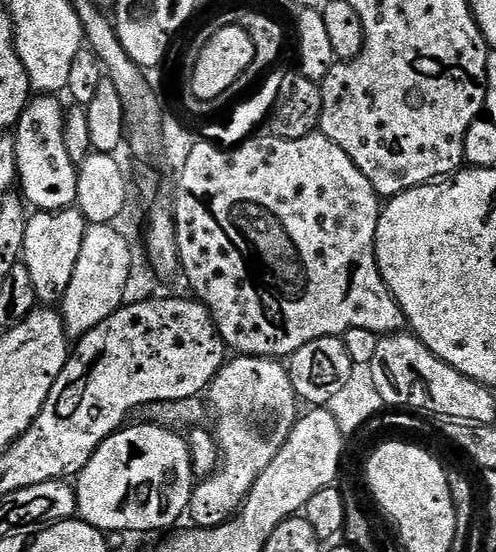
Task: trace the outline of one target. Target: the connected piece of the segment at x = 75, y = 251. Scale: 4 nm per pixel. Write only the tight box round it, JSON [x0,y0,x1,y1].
[21,208,88,303]

